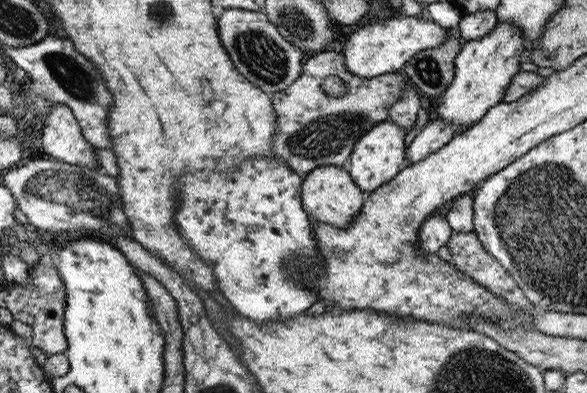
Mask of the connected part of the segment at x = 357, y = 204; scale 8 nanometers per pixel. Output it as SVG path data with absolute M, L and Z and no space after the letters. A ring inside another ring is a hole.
M320 165L303 179L301 200L309 217L314 217L320 223L334 225L338 229L346 229L363 207L364 192L354 183L352 176L343 166Z

